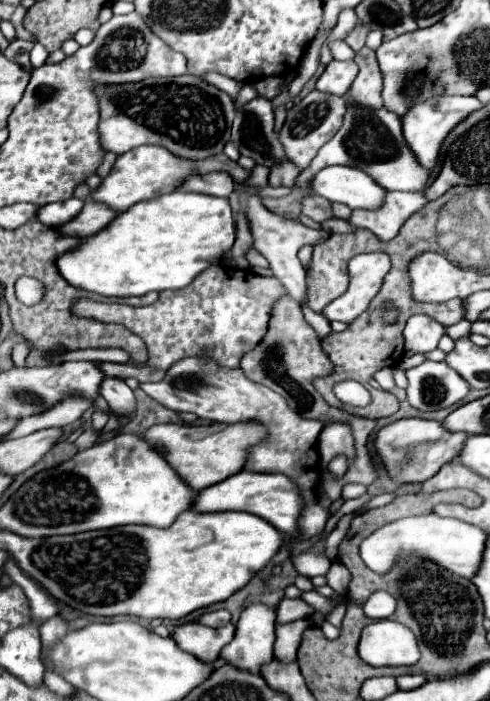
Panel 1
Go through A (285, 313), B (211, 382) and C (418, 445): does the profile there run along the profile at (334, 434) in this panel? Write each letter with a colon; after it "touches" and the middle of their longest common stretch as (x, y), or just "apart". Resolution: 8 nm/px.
A: touches (351, 434)
B: touches (317, 452)
C: apart

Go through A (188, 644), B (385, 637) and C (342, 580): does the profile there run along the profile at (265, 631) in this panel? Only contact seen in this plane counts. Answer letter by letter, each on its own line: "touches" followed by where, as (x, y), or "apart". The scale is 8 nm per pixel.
A: touches (228, 642)
B: apart
C: apart

